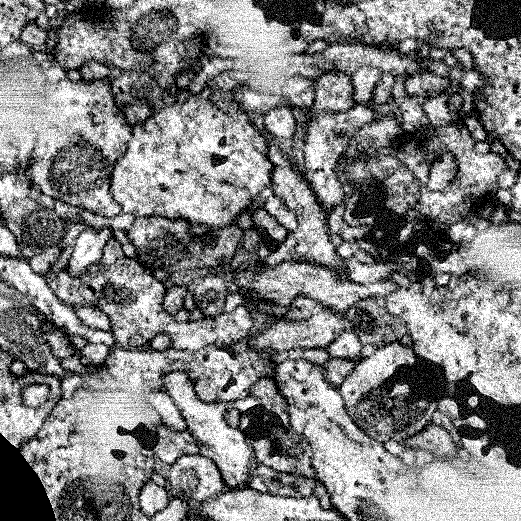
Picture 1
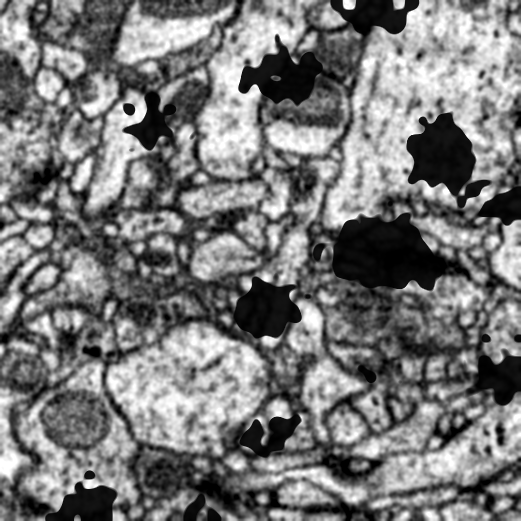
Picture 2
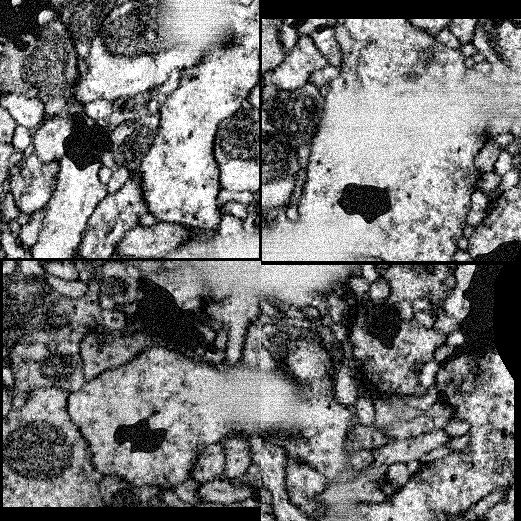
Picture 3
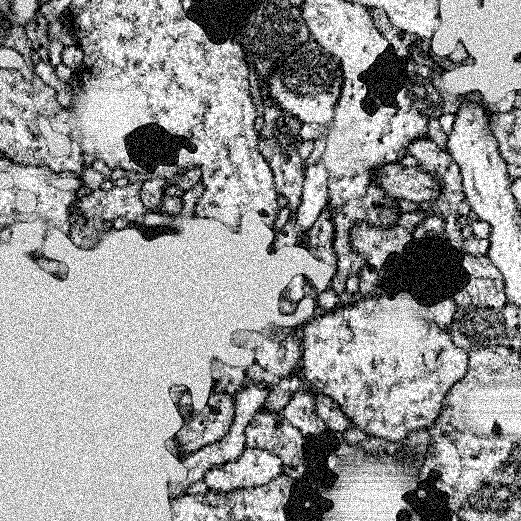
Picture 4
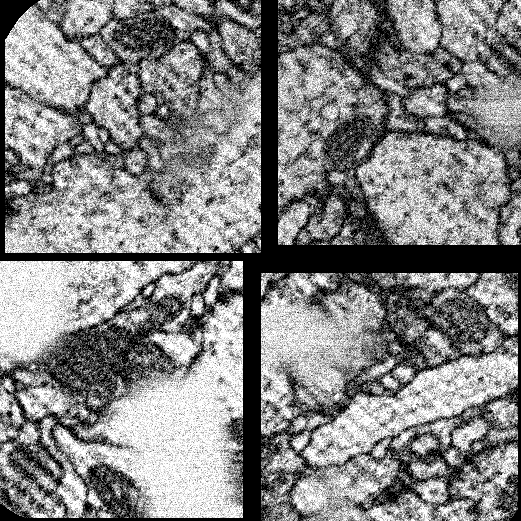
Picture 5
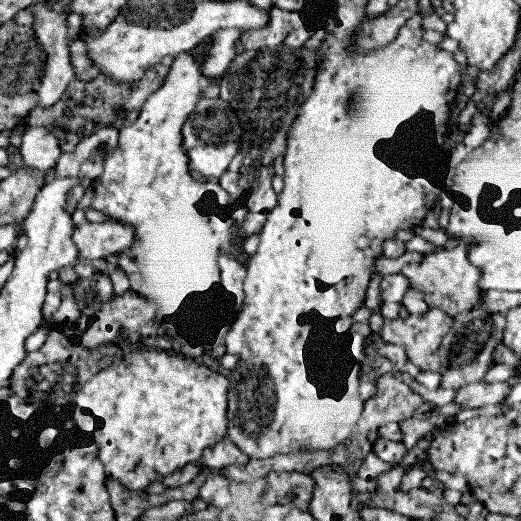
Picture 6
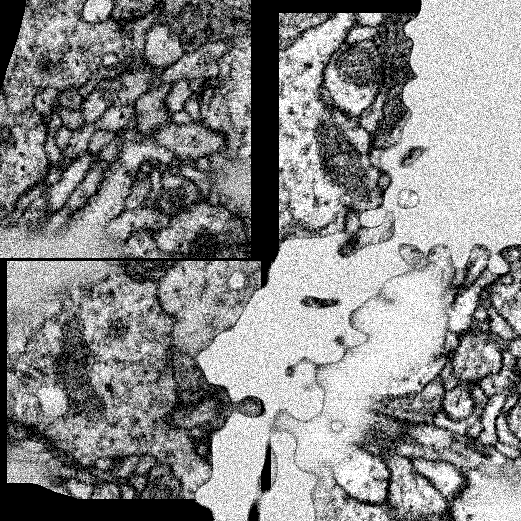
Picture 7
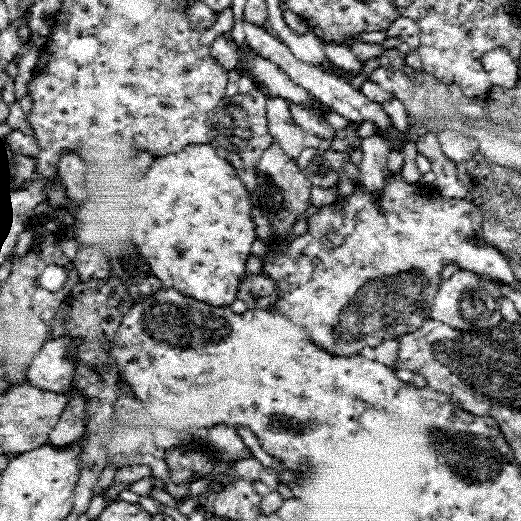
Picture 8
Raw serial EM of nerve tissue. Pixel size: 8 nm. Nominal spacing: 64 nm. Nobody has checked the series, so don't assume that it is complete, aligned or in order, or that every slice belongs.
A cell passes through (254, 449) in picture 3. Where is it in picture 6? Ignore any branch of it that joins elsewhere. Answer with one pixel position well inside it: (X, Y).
(225, 454)

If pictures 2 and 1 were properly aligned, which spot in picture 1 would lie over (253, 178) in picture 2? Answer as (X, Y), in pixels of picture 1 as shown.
(318, 347)

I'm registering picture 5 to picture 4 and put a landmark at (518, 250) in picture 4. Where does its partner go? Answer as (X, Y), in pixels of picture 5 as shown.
(434, 401)

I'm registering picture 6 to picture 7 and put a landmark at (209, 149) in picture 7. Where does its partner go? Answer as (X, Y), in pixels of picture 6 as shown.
(108, 245)

